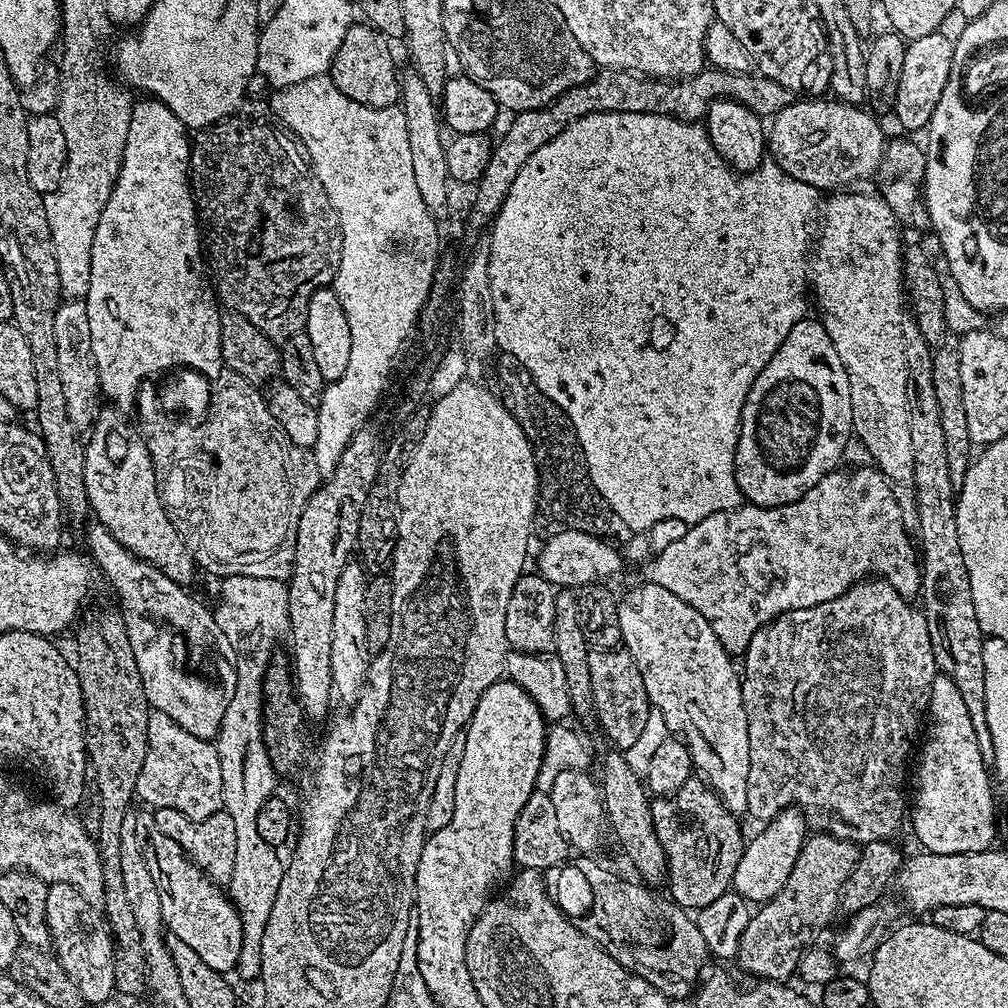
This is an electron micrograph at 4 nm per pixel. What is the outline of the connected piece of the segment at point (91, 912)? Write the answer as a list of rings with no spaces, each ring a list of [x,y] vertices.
[[[49,884],[46,894],[46,922],[50,926],[52,948],[56,961],[70,974],[70,982],[82,990],[85,1005],[99,1006],[114,996],[115,958],[113,935],[103,915],[74,886]]]

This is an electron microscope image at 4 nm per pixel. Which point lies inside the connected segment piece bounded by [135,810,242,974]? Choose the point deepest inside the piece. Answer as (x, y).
(200, 913)

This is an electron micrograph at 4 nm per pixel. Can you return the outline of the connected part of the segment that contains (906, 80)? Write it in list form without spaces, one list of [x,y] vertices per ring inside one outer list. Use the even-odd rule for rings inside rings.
[[[940,31],[918,38],[908,44],[906,59],[902,62],[902,78],[898,78],[898,94],[894,105],[896,120],[905,128],[905,133],[916,134],[919,130],[927,129],[930,118],[938,106],[938,98],[942,98],[942,90],[946,90],[946,82],[950,78],[950,66],[954,62],[954,41],[946,38]]]

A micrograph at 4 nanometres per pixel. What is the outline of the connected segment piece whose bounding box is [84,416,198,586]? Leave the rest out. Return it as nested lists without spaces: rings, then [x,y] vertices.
[[[120,416],[104,419],[97,419],[84,449],[86,494],[90,498],[91,515],[106,526],[108,533],[122,542],[128,552],[154,565],[174,583],[191,585],[192,575],[198,572],[197,563],[160,501],[155,468],[142,436],[131,423],[124,424]]]

